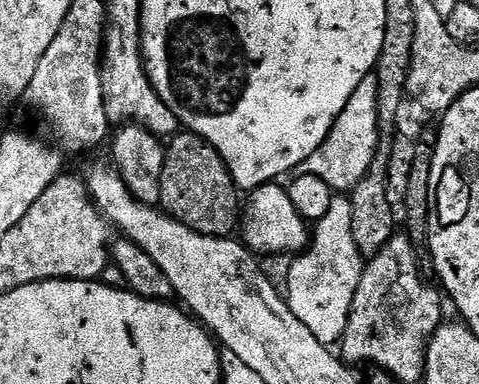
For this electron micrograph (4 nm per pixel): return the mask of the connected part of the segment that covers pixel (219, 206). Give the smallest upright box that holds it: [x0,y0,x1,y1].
[160,130,239,237]

